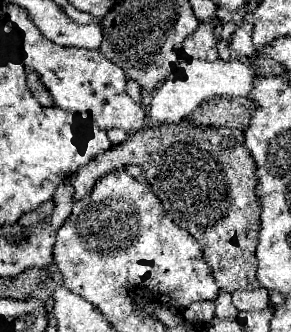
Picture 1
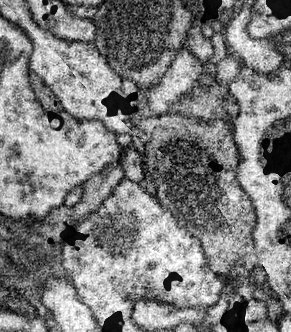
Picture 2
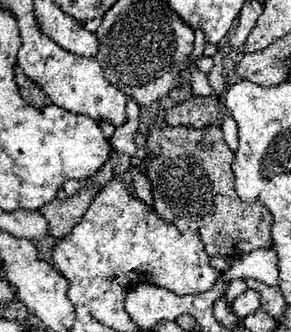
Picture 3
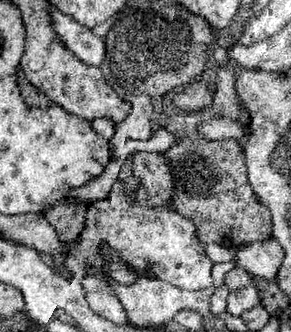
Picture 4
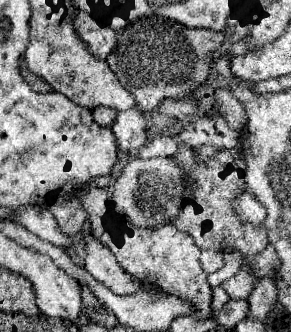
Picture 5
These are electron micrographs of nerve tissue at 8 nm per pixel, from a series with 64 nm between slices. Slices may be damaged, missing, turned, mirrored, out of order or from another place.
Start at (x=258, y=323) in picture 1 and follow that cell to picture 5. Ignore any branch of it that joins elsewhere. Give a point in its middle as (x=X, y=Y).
(x=251, y=331)

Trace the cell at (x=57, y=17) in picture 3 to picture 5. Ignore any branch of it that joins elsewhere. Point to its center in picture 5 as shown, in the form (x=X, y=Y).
(x=101, y=40)

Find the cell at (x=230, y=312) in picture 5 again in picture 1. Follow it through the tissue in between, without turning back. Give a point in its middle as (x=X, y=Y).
(x=244, y=302)

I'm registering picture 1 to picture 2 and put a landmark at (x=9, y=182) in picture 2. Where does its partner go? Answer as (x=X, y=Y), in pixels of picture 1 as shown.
(x=2, y=174)

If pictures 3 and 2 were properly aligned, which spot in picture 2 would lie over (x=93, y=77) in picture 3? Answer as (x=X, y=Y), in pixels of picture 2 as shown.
(x=93, y=65)

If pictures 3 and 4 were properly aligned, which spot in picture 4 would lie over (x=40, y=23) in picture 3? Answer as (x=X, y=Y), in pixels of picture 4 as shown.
(x=43, y=29)

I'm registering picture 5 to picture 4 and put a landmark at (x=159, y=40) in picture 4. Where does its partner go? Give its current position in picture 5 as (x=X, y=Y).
(x=163, y=30)

